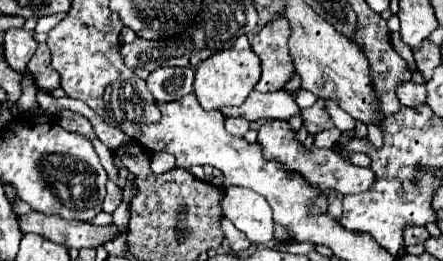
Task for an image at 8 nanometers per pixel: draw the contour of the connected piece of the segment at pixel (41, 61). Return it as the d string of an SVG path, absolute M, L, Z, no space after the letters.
M40 43L34 57L28 63L28 73L32 75L32 81L44 89L44 91L54 91L60 87L60 77L50 65L50 51L46 49L46 43Z

